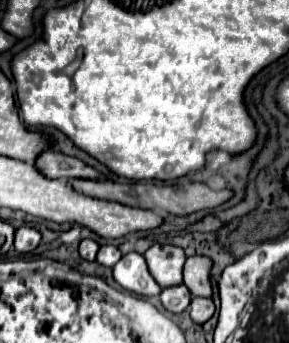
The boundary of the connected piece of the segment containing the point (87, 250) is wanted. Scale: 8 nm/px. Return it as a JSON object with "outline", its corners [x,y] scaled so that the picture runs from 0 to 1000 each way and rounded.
{"outline":[[[284,700],[270,717],[270,735],[291,758],[325,758],[332,735],[339,735],[339,711],[325,700]]]}

